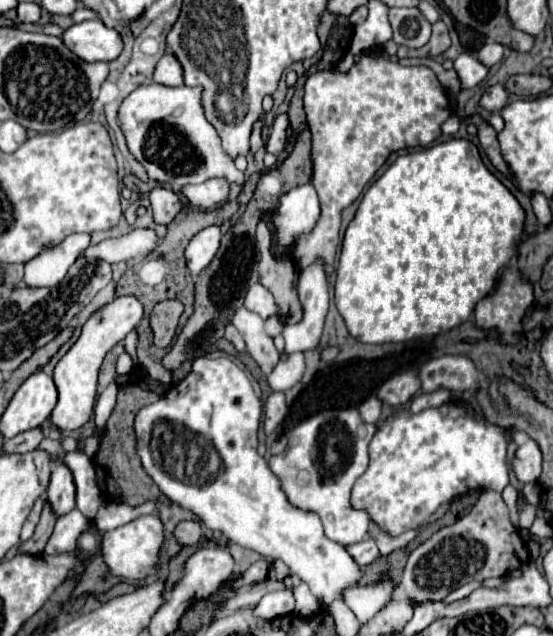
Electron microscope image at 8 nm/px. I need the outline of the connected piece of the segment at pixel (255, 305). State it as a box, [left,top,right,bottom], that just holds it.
[245,284,275,320]

